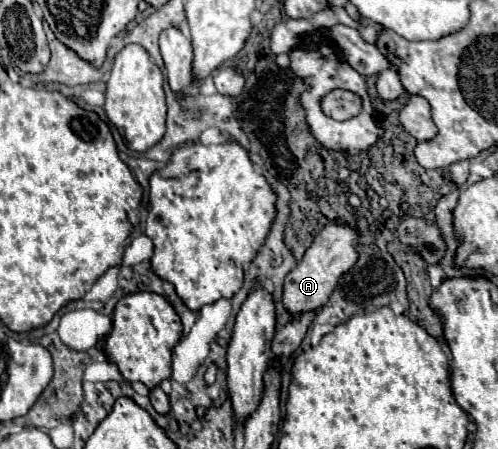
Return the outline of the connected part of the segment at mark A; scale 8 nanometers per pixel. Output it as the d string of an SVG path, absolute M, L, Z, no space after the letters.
M331 222L315 236L303 260L285 278L283 304L293 318L297 318L301 312L317 310L329 300L339 278L353 266L353 262L357 262L357 240L359 230L353 230L353 226L347 222Z

